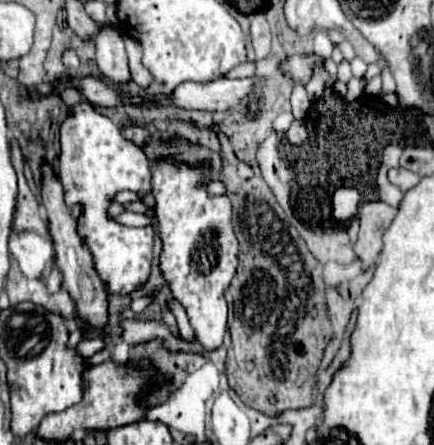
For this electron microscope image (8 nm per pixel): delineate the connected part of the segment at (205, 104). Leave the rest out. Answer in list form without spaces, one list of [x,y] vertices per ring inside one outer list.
[[[217,79],[209,83],[185,81],[167,99],[171,105],[181,109],[199,111],[227,111],[253,91],[253,79]]]

